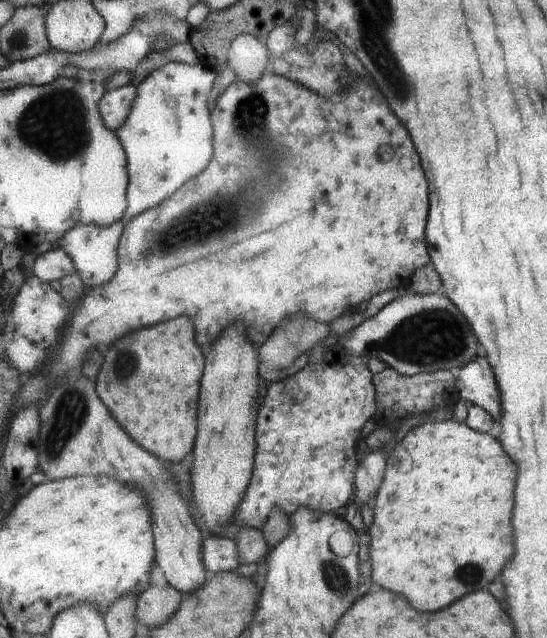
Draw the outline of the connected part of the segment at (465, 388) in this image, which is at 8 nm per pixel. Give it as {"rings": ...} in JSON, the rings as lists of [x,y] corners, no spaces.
{"rings":[[[475,358],[471,364],[461,367],[456,374],[460,395],[467,404],[471,405],[471,402],[479,404],[495,420],[499,420],[503,414],[501,392],[489,360]]]}

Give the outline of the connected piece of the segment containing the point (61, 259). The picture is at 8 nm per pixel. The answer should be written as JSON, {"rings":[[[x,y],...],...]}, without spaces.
{"rings":[[[59,246],[37,256],[31,270],[41,280],[60,281],[62,278],[78,272],[73,259],[63,247]]]}

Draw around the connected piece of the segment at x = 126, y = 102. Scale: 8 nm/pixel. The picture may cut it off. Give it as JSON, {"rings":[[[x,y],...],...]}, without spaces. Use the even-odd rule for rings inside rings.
{"rings":[[[125,85],[107,91],[100,100],[101,116],[111,130],[118,131],[128,121],[137,95],[138,86]]]}

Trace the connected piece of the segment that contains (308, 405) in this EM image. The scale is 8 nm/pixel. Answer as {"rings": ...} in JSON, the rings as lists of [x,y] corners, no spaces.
{"rings":[[[336,344],[322,361],[309,361],[290,377],[277,380],[268,375],[259,412],[253,480],[234,516],[234,528],[263,530],[275,507],[289,516],[301,507],[339,514],[353,500],[358,441],[363,426],[375,414],[377,398],[368,360]]]}

